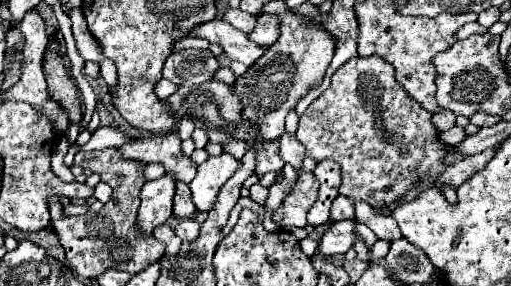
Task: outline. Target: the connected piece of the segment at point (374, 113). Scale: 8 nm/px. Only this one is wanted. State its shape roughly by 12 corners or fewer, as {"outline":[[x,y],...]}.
{"outline":[[379,56],[351,58],[299,118],[343,196],[389,206],[431,176],[457,188],[431,114]]}

